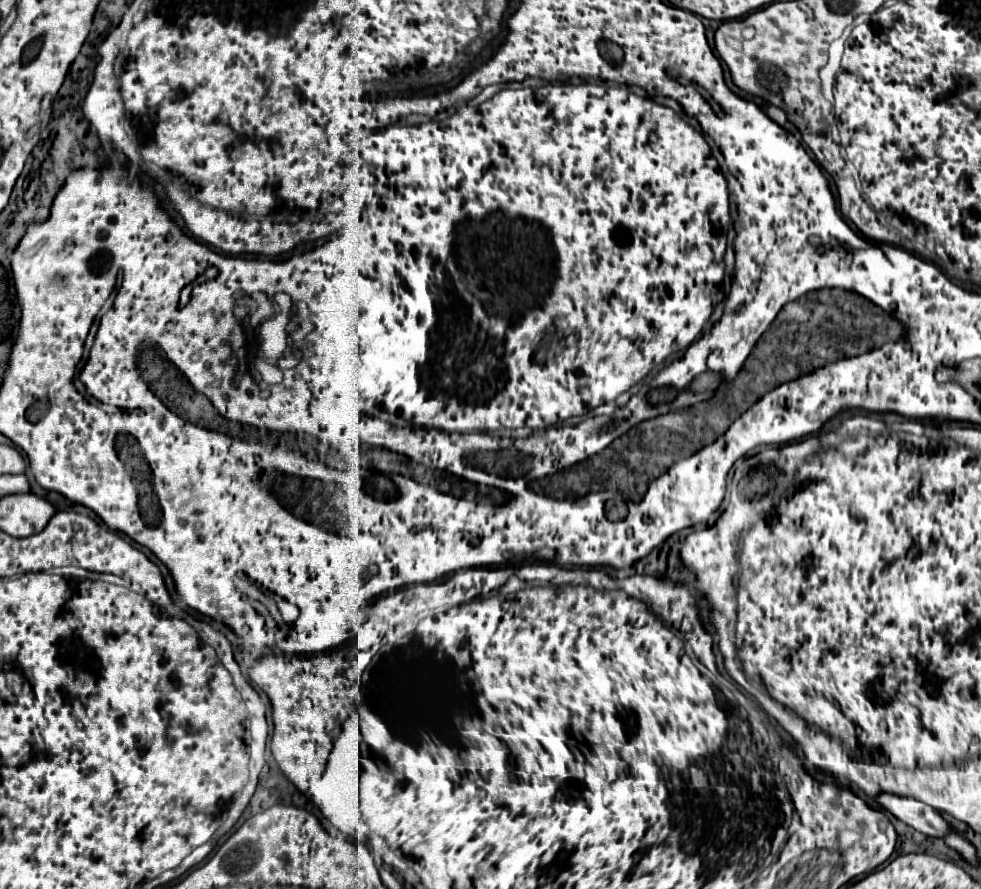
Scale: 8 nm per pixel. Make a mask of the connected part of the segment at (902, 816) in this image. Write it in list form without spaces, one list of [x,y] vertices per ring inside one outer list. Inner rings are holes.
[[[878,794],[876,802],[888,810],[892,816],[896,816],[898,820],[906,822],[908,826],[912,826],[914,830],[926,834],[926,836],[934,836],[934,838],[942,838],[948,830],[952,830],[944,818],[930,806],[926,806],[924,802],[918,802],[914,798],[904,798],[904,796],[892,796],[892,794]]]

